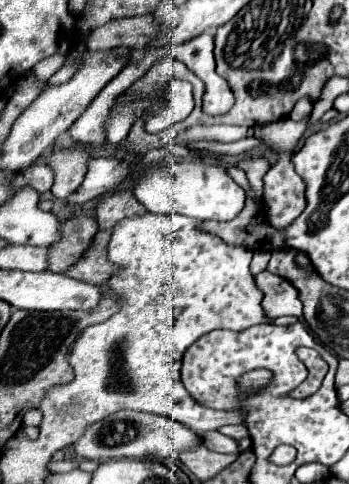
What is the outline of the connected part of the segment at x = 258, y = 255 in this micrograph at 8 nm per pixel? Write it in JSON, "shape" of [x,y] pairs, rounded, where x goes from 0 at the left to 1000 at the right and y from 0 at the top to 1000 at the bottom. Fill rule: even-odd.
{"shape":[[[728,519],[725,533],[716,545],[716,560],[722,568],[734,568],[765,556],[768,541],[777,533],[774,521]],[[774,527],[774,529],[759,529]]]}

